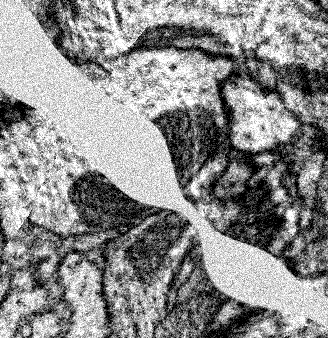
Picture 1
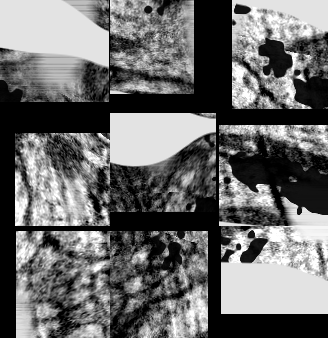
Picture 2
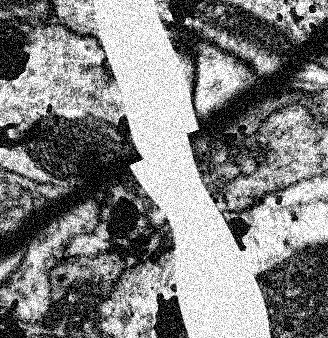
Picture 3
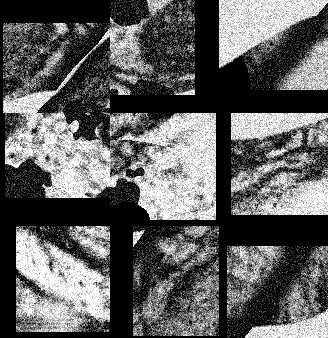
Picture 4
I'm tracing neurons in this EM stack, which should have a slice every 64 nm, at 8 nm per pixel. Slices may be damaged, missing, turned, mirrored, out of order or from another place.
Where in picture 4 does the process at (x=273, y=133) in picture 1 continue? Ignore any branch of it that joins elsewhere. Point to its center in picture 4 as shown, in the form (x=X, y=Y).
(x=103, y=295)

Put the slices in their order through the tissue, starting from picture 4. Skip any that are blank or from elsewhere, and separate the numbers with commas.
4, 3, 2, 1

